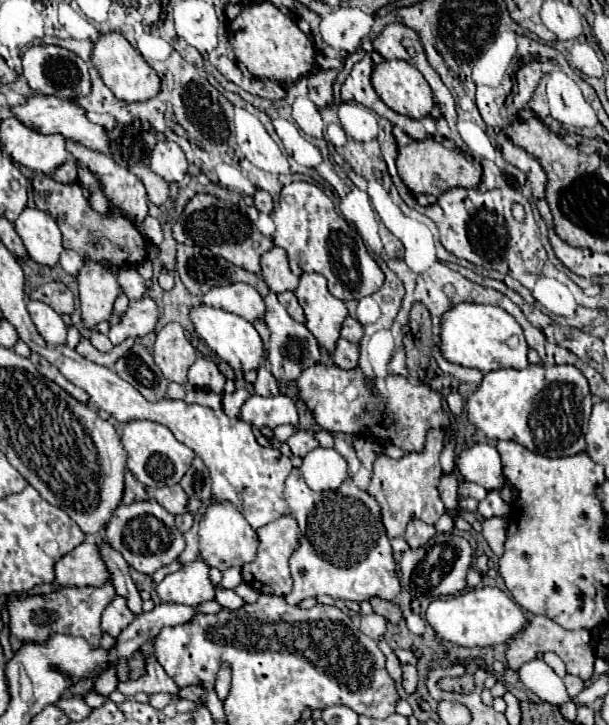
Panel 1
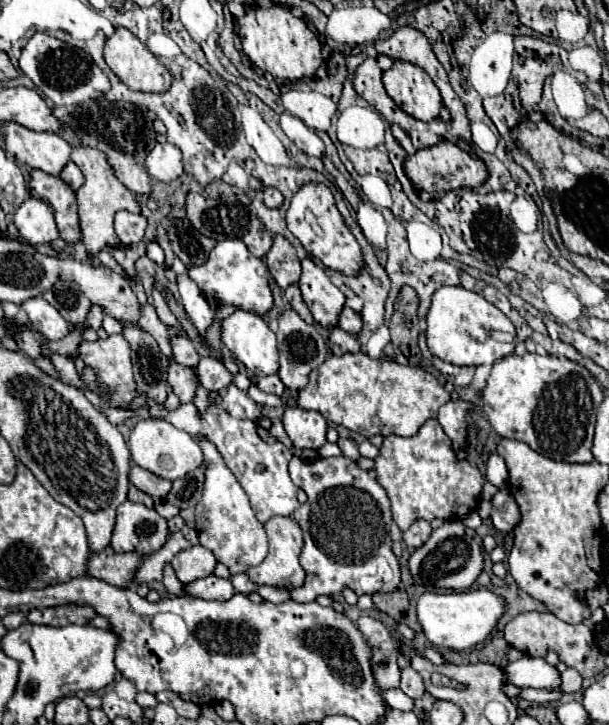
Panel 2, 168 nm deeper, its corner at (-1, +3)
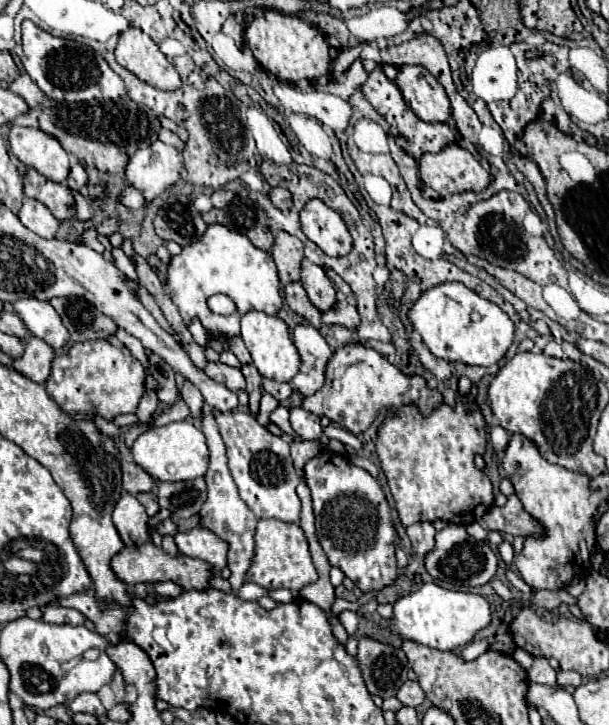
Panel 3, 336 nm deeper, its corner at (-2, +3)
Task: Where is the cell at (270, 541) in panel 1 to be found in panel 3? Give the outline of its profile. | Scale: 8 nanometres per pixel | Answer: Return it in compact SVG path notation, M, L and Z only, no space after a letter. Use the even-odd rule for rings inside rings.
M258 520L254 540L254 558L250 560L250 570L246 570L246 582L254 582L266 590L288 588L298 592L302 586L318 580L316 568L310 560L308 540L298 524L286 524L280 520Z

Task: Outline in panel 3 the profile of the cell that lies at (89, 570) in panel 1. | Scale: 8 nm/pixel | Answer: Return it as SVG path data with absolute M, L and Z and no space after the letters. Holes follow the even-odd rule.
M146 542L142 546L126 546L122 552L118 552L112 558L112 570L116 572L116 576L120 580L124 580L126 584L138 584L138 582L164 582L170 580L174 584L178 584L184 592L188 590L210 590L210 576L214 574L214 570L210 570L210 566L206 566L206 562L198 560L198 558L190 558L184 554L178 554L176 558L166 554L162 548L154 546L152 542Z

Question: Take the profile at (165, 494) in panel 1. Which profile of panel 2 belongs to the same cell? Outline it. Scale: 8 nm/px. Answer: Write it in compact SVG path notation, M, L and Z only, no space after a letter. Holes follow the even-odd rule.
M133 466L133 468L131 468L129 480L131 480L139 490L143 490L145 494L149 494L149 496L153 496L153 498L165 498L165 494L169 494L169 490L171 490L171 482L169 482L169 480L163 480L163 478L155 476L155 474L151 474L151 472L139 468L139 466Z

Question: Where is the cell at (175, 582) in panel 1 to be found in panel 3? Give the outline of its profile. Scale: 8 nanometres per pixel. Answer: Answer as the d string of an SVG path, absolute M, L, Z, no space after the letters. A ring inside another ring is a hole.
M196 526L188 532L178 532L174 536L180 554L206 560L214 572L220 572L226 566L226 554L228 554L228 542L218 538L212 530L206 530L202 526Z

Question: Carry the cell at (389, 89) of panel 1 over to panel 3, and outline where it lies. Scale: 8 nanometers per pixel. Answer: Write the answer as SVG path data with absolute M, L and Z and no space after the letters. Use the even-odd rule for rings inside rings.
M402 66L398 68L396 84L406 100L406 104L414 110L414 114L424 122L446 122L450 116L450 100L446 98L446 90L438 86L438 80L424 66Z

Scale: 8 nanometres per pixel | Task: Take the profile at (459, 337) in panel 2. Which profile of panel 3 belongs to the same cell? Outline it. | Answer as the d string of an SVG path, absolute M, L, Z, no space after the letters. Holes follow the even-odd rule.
M444 282L424 290L408 310L408 320L430 352L448 362L492 366L514 342L514 322L510 316L460 282Z

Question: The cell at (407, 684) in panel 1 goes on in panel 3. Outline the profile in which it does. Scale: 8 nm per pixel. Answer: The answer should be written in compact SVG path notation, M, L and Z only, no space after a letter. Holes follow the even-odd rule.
M408 680L408 682L404 682L404 684L402 684L402 688L398 690L396 698L398 698L404 706L414 706L414 708L416 708L416 706L420 706L420 704L424 702L426 694L424 694L424 690L420 688L420 684L418 684L418 682Z

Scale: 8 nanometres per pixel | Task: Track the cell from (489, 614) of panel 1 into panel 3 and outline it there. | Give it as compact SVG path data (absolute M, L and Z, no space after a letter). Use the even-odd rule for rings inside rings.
M424 584L416 592L410 592L394 602L394 614L388 624L390 630L402 640L412 640L428 648L450 652L458 650L458 646L466 646L468 642L472 642L474 634L488 626L490 620L492 612L482 596L448 590L438 584Z

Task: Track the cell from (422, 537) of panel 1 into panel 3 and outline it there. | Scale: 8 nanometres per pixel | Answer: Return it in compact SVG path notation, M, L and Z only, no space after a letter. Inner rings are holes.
M418 522L414 526L408 526L406 532L408 532L412 548L416 550L418 556L426 556L430 550L434 550L436 528L432 522Z

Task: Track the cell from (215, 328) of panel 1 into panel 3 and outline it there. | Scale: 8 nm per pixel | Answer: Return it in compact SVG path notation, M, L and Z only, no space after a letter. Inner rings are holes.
M264 312L244 314L242 316L242 340L252 354L254 366L264 378L278 380L278 382L290 382L294 374L298 374L298 366L302 366L302 360L298 358L298 348L294 346L288 324L280 320L278 316L268 316Z

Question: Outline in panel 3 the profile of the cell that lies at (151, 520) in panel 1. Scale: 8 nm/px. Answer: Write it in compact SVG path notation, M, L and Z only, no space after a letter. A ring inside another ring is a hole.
M122 494L114 506L112 520L126 546L138 546L150 540L148 514L132 494Z

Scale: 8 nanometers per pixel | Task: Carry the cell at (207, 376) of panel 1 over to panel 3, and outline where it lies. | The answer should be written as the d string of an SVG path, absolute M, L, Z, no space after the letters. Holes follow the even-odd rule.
M208 362L204 372L206 372L208 378L212 378L214 382L224 384L232 392L238 392L238 390L246 388L246 380L244 380L244 376L238 368L230 368L230 366L220 364L220 362Z

